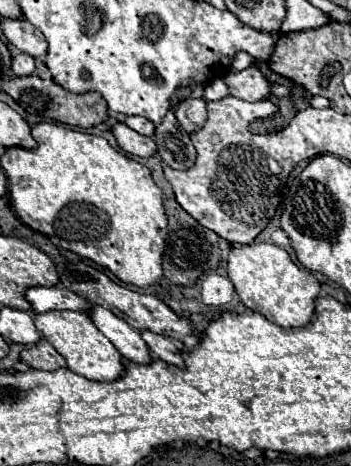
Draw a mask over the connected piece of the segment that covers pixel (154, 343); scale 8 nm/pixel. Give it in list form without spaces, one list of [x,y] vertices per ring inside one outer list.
[[[143,331],[141,335],[157,359],[163,359],[165,363],[171,363],[171,365],[185,369],[185,361],[181,357],[181,351],[175,347],[175,343],[171,339],[157,335],[157,333],[151,333],[151,331]]]

